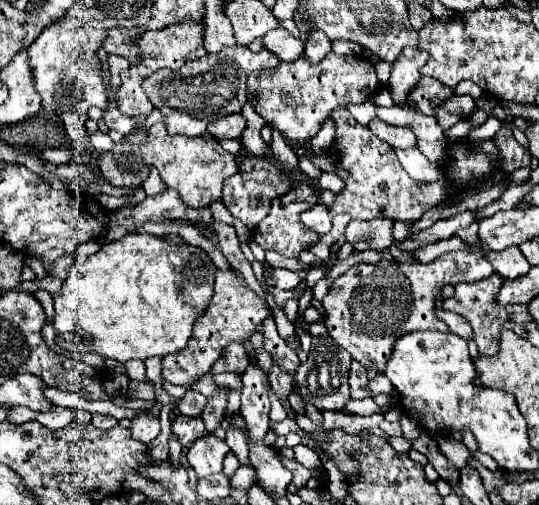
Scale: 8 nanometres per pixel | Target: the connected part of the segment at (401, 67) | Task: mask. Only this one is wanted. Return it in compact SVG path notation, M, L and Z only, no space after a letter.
M405 47L401 51L401 55L397 57L397 61L393 63L391 79L389 79L389 93L391 93L391 99L397 107L403 105L405 95L415 87L417 79L421 77L419 69L425 63L427 63L427 55L421 53L419 49L413 49L413 47Z

